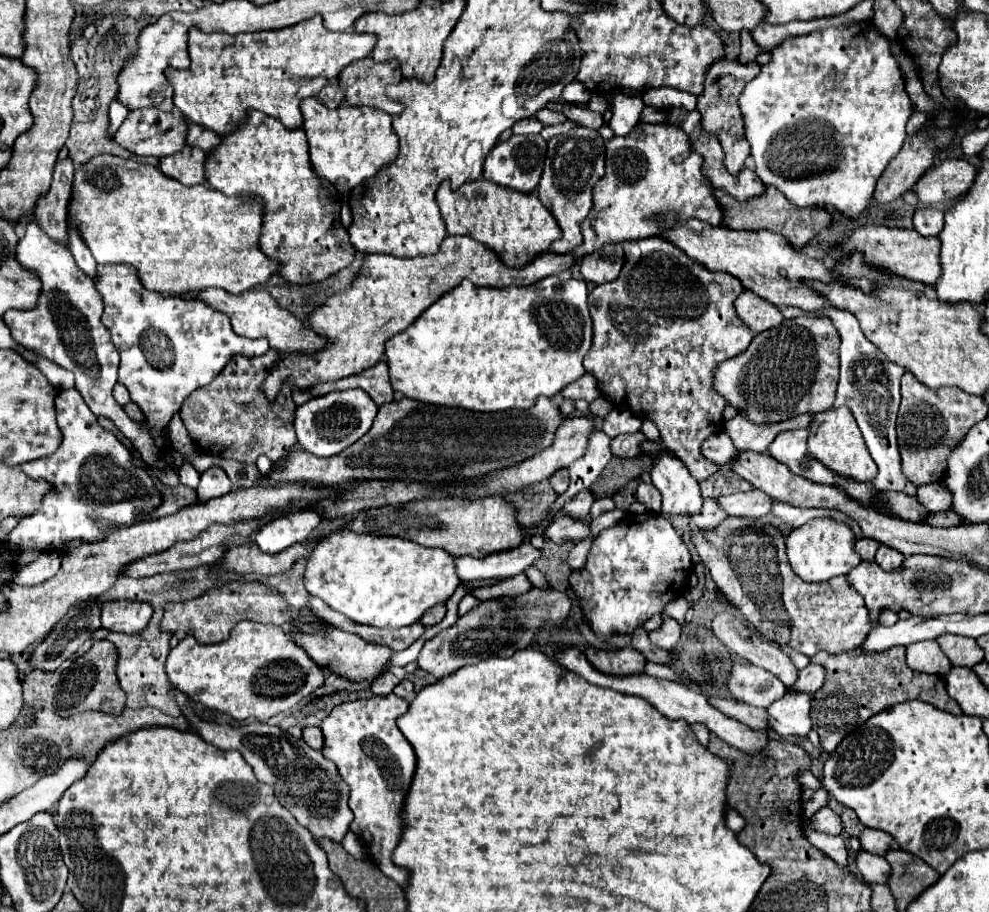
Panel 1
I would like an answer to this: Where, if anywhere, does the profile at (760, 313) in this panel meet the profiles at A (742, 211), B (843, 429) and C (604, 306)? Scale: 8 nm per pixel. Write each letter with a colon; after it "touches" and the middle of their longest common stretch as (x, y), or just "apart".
A: apart
B: apart
C: touches (739, 317)

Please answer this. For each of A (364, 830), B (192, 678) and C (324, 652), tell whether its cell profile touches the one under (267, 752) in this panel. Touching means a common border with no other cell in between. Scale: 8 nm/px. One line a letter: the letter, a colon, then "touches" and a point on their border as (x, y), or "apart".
A: touches (344, 781)
B: touches (183, 692)
C: apart

